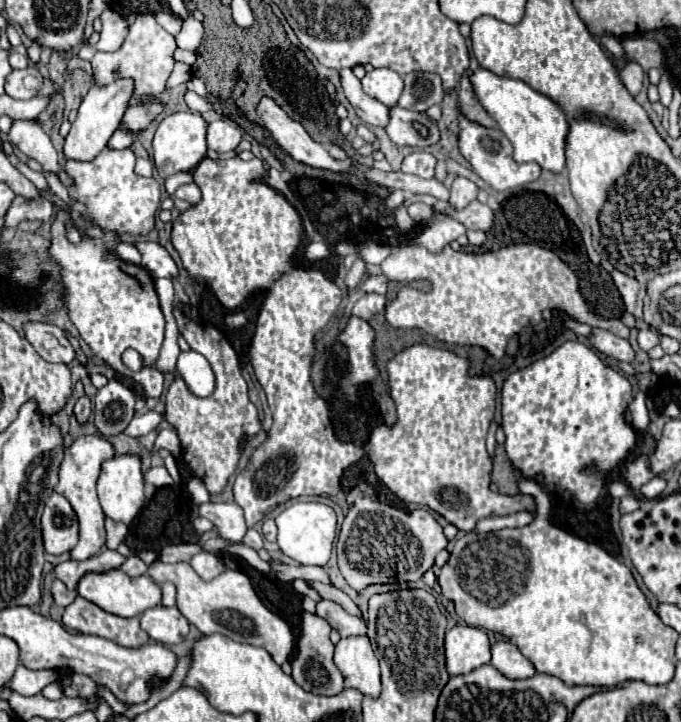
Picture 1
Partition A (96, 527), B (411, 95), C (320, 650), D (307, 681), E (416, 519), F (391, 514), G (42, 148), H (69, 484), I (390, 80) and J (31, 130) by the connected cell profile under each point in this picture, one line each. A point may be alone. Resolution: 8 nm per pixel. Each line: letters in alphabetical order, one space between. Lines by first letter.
A H
B
C D
E F
G J
I

